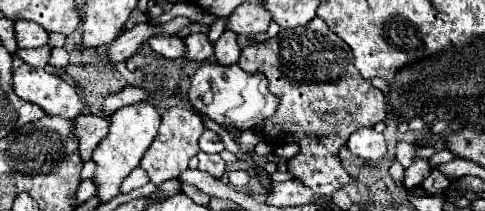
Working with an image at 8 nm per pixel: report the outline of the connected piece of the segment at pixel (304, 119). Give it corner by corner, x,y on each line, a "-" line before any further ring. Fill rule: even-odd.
313,18
303,28
281,30
263,44
243,48
237,64
247,72
263,72
269,92
279,98
277,114
257,132
265,142
299,144
299,152
287,160
289,172
317,194
333,194
351,182
339,162
339,148
357,128
387,116
383,92
357,74
351,48
321,18

